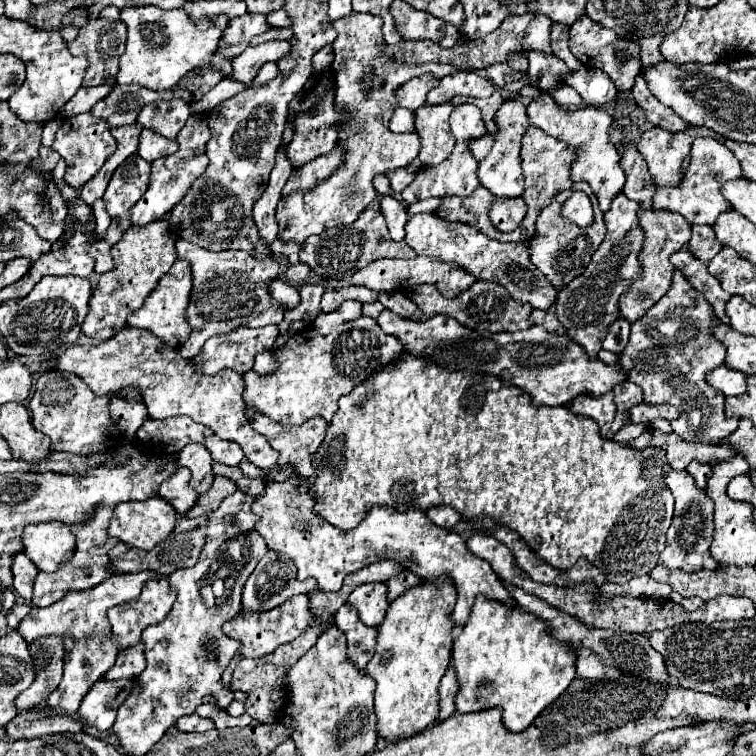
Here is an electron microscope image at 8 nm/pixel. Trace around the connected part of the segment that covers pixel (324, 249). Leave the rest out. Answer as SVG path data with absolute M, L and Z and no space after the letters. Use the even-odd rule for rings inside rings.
M367 207L353 225L333 227L333 229L323 231L321 235L309 237L309 241L303 243L301 253L299 253L301 263L309 265L323 279L347 279L357 269L365 267L369 261L375 261L381 257L413 259L413 257L417 257L417 253L413 253L413 249L409 249L409 245L405 245L405 241L397 243L389 237L381 211L373 209L373 207Z

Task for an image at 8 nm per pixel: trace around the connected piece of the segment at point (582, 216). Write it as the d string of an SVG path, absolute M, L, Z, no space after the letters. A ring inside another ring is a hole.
M573 191L573 195L561 207L561 217L583 229L593 225L593 207L589 197L583 191Z

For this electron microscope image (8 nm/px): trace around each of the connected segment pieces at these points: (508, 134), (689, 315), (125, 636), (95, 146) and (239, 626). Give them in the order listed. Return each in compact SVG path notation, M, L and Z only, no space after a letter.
M515 97L505 101L505 105L501 105L501 109L497 111L497 127L499 127L497 141L495 141L491 153L479 163L479 169L477 169L477 177L479 177L481 185L487 187L497 197L519 197L523 191L523 173L521 173L519 149L521 149L521 135L523 135L527 125L529 125L527 109Z
M675 271L673 275L673 285L667 291L667 295L655 303L649 313L645 313L637 323L635 323L635 331L629 337L627 347L619 353L619 365L621 369L625 369L629 381L633 381L635 385L641 387L643 391L643 401L649 405L659 405L659 403L667 403L673 405L677 409L681 409L681 417L673 421L673 431L677 435L681 435L685 441L705 441L705 443L715 443L717 439L725 439L729 437L729 433L733 433L733 429L737 429L739 419L727 419L723 415L723 401L725 395L717 389L713 389L707 381L705 375L707 371L715 369L717 365L723 363L725 359L725 345L719 343L713 335L711 335L711 323L713 323L713 309L711 305L705 301L705 297L701 297L701 293L697 293L687 279Z
M157 575L157 577L149 579L137 599L109 609L107 617L109 617L109 623L111 623L113 643L115 643L119 649L127 649L127 647L137 645L137 643L141 641L141 631L143 631L145 627L149 627L149 625L161 623L161 621L165 619L165 615L169 613L171 605L175 603L175 599L177 599L177 593L173 593L173 589L169 589L169 583L167 583L165 577Z
M83 113L83 115L63 119L51 147L67 161L65 181L71 187L79 189L83 183L87 183L101 169L101 165L107 161L107 157L113 153L113 149L117 149L117 141L109 133L105 121L95 121L89 113Z
M295 595L289 601L285 601L281 607L275 607L267 613L249 613L249 615L237 613L231 621L227 621L223 625L223 633L227 637L243 643L243 647L239 649L239 653L243 657L257 659L257 657L263 657L267 653L273 653L277 647L293 641L295 637L305 633L305 629L309 629L315 621L317 621L317 617L313 617L313 613L309 611L307 595Z

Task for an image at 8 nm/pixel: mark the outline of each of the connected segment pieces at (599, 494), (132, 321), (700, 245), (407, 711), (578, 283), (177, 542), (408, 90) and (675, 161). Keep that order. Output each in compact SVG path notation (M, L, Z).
M403 353L401 363L389 365L381 369L379 373L373 373L369 379L359 383L349 395L339 399L339 411L333 417L331 427L327 429L327 437L323 439L319 451L317 451L317 475L311 479L311 495L315 499L315 513L321 515L325 521L329 521L333 527L349 531L359 525L359 521L365 519L367 511L375 505L381 507L395 507L399 511L409 509L421 509L427 511L437 505L447 505L457 509L463 519L473 525L475 529L493 529L497 527L497 519L503 527L517 531L523 541L533 549L537 557L541 557L545 563L553 565L555 569L571 569L579 557L587 557L591 563L599 563L599 571L607 577L611 583L627 583L633 577L649 575L651 569L657 565L661 549L665 549L665 533L671 525L673 517L673 495L669 493L665 485L665 477L671 471L665 451L663 449L651 449L651 451L637 451L629 445L619 445L611 439L601 439L597 425L589 417L573 415L567 407L533 407L529 397L521 393L521 389L515 389L513 385L501 383L497 377L485 377L483 383L475 381L469 373L451 373L447 369L437 367L431 361L425 361L421 357L415 357L411 353Z
M175 261L173 267L169 269L169 273L165 273L165 277L161 277L161 281L153 289L153 293L149 293L149 299L145 299L145 305L137 313L129 315L127 325L147 329L155 337L161 337L167 345L173 345L173 347L183 345L191 333L189 325L185 323L185 307L189 303L189 293L191 293L189 263L187 261Z
M693 225L691 231L701 231L701 237L691 237L691 241L687 243L687 249L699 257L701 261L709 261L713 255L717 255L721 251L721 245L713 233L711 227L707 225Z
M449 581L413 587L399 595L387 609L385 621L379 625L379 637L373 659L365 673L377 683L375 715L377 737L395 741L413 737L435 723L439 715L439 681L451 657L451 629L449 613L455 605L455 587Z
M619 193L611 201L611 209L605 213L605 241L593 253L593 259L585 267L585 273L581 273L577 279L573 279L559 291L555 315L567 329L567 335L585 349L589 359L597 359L609 325L619 317L617 299L629 287L633 277L637 277L637 273L641 271L637 261L637 253L641 251L641 243L644 241L638 217L640 209L637 202L628 199L623 193Z
M179 517L177 525L173 529L173 533L161 541L161 545L157 545L151 551L141 551L141 549L129 549L125 555L117 557L113 563L117 573L137 573L137 571L145 571L145 569L153 569L161 575L169 575L175 569L181 567L193 567L197 563L197 557L205 545L205 523L207 517L197 517L197 519L189 519L189 517Z
M423 75L417 79L411 79L409 83L401 85L397 89L397 97L399 97L399 105L405 109L419 109L421 105L425 105L425 95L427 91L433 87L433 83L437 83L437 77L433 75Z
M653 127L643 133L637 149L649 165L649 173L657 186L673 187L681 175L681 163L690 154L693 141L698 137L714 137L713 131L706 127L693 127L685 133L671 133Z

